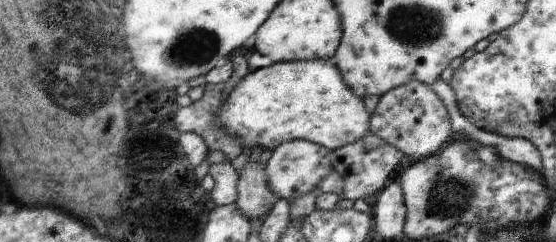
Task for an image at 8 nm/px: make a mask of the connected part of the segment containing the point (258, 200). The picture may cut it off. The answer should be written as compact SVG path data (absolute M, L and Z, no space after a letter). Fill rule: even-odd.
M246 161L244 169L242 169L242 177L238 183L240 189L240 199L238 199L238 207L240 211L252 219L252 217L262 217L270 205L274 203L274 197L270 193L270 185L268 185L268 165L260 163L260 161Z

